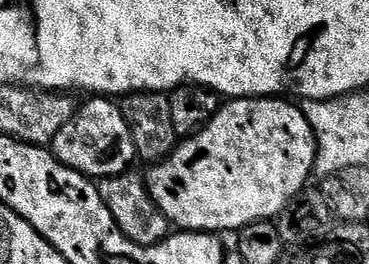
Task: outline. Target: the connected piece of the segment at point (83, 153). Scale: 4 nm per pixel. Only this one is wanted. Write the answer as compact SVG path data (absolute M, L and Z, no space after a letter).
M92 97L58 129L50 144L52 158L77 176L89 175L95 181L103 181L125 174L132 142L127 118L108 97Z

